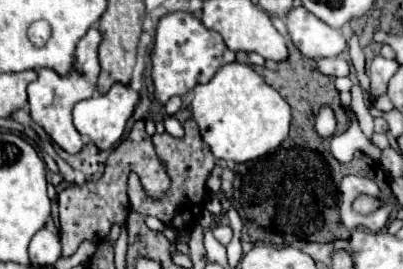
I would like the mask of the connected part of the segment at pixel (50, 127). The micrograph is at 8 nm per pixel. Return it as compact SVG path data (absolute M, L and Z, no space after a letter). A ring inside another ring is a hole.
M91 27L77 45L77 53L75 53L77 61L75 61L73 71L67 77L59 77L51 69L39 69L39 77L33 83L29 83L29 87L27 87L33 121L37 125L41 125L47 131L47 135L67 153L79 153L83 149L81 135L75 131L73 121L71 121L71 111L73 111L75 103L89 99L97 89L97 77L99 77L97 47L99 47L99 43L101 43L101 33L95 27Z

